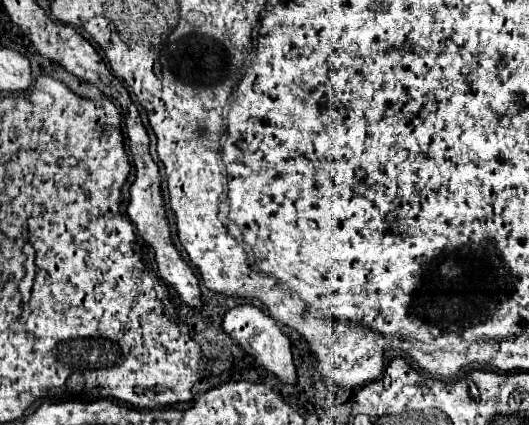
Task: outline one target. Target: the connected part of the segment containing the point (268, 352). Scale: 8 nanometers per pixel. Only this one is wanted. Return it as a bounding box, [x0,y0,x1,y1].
[222,305,296,383]

